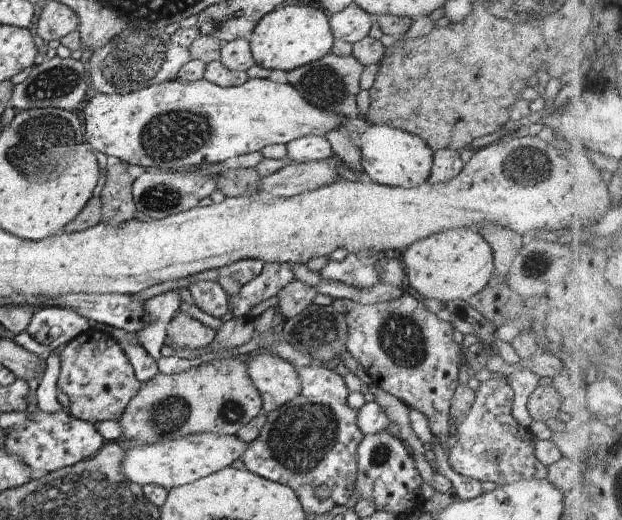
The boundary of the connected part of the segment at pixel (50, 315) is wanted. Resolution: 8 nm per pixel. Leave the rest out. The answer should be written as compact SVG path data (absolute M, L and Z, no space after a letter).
M44 307L34 312L26 331L35 341L54 350L89 329L89 320L73 309Z

